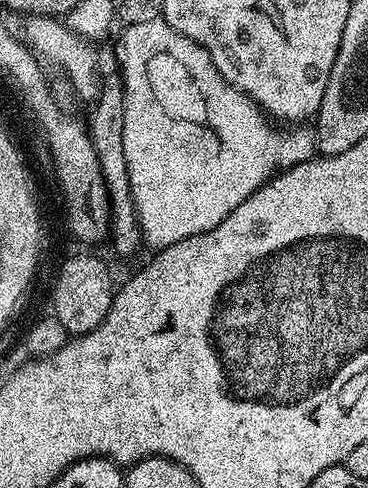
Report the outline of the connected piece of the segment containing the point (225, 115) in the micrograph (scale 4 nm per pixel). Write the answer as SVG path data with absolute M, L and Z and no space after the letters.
M161 16L141 20L128 30L123 40L121 62L120 71L124 79L123 95L125 96L125 165L129 168L129 184L133 192L133 204L137 212L139 231L143 233L142 245L144 247L152 246L152 251L164 250L169 248L169 244L177 244L177 240L185 240L189 236L197 236L201 232L209 232L213 228L217 228L217 224L221 224L221 220L225 220L225 216L229 216L229 212L233 212L233 208L237 208L237 204L249 200L249 196L253 196L253 192L257 192L257 188L264 186L269 179L275 177L276 174L283 173L284 170L293 168L297 164L305 164L309 159L316 157L314 129L303 124L296 125L294 128L284 128L269 120L252 98L245 96L225 81L221 72L217 72L217 68L213 64L209 52L205 52L205 48L201 48L193 40L181 36L181 32L174 30Z

